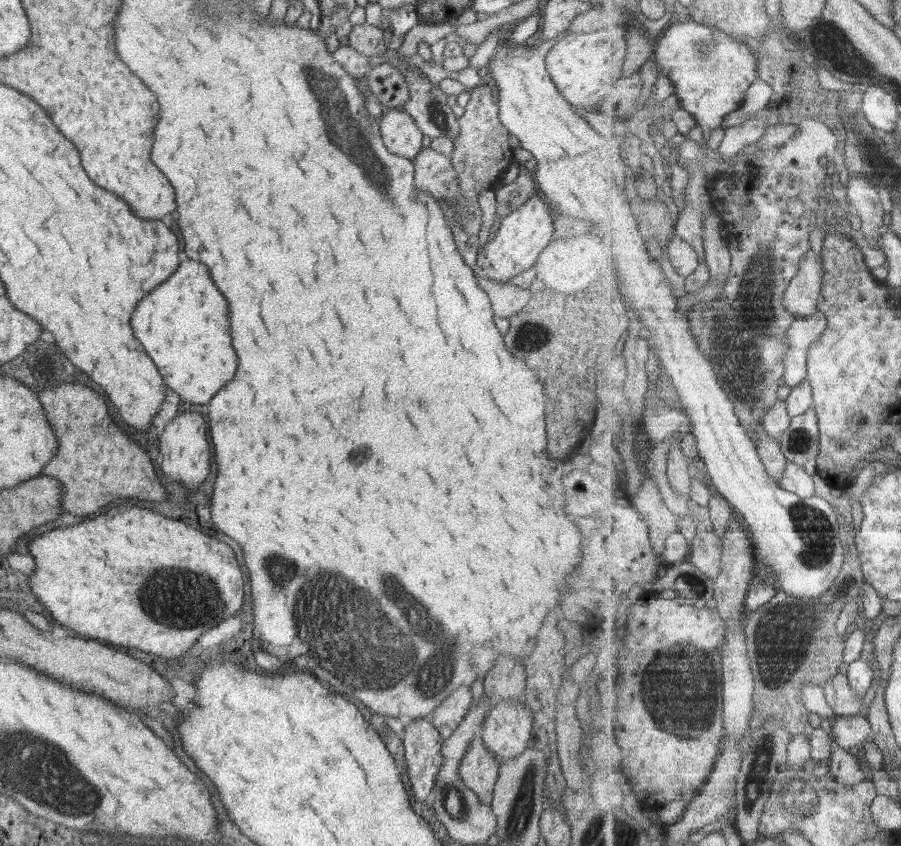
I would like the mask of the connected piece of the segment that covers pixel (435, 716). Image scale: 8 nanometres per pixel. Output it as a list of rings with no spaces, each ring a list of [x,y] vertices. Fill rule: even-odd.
[[[471,686],[456,687],[432,712],[433,725],[443,739],[448,738],[469,711],[472,702]]]

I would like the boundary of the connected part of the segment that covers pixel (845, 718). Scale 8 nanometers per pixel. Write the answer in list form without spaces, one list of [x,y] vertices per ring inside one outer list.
[[[837,715],[832,726],[835,739],[846,749],[865,745],[876,734],[872,721],[862,715]]]

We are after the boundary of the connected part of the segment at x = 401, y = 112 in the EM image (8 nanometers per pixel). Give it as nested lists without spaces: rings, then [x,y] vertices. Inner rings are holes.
[[[386,109],[379,123],[379,133],[383,134],[383,144],[390,152],[413,162],[422,148],[423,132],[404,109]]]

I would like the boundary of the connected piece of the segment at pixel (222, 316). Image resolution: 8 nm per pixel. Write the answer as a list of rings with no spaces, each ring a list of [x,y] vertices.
[[[190,260],[180,264],[178,270],[166,282],[162,282],[162,286],[156,286],[150,294],[146,294],[142,302],[138,302],[130,324],[134,336],[142,342],[146,354],[158,366],[164,385],[170,386],[183,401],[206,404],[236,372],[236,354],[230,342],[226,298],[212,284],[208,268],[198,262]]]

